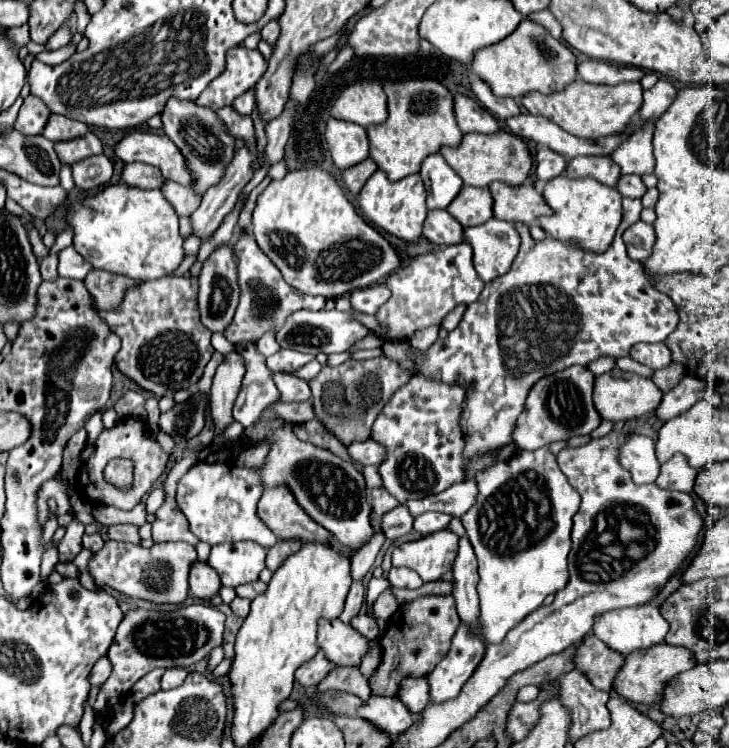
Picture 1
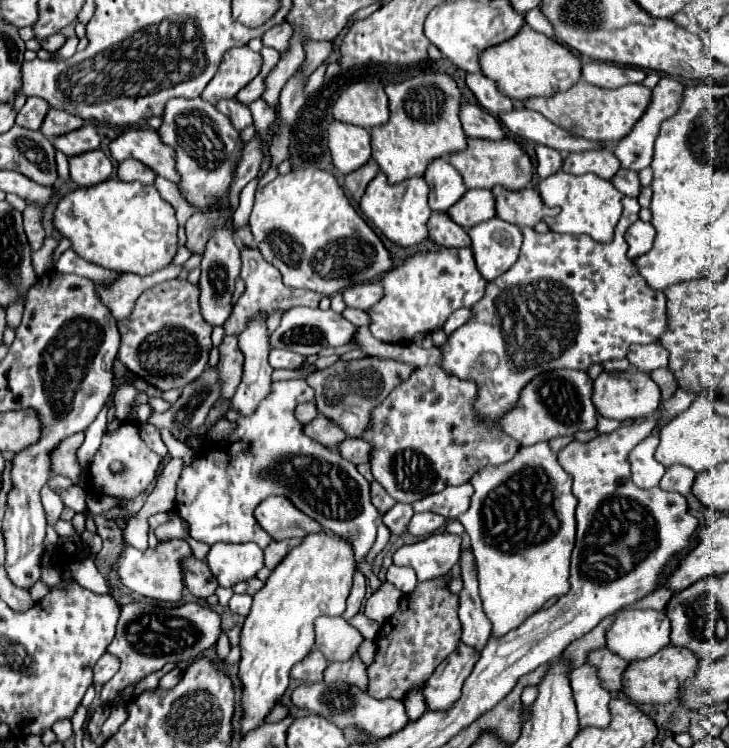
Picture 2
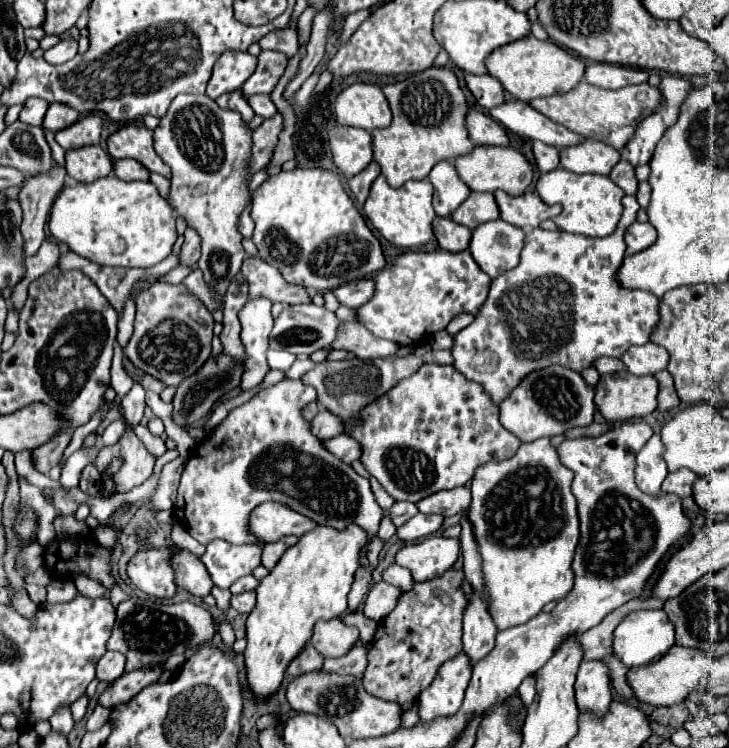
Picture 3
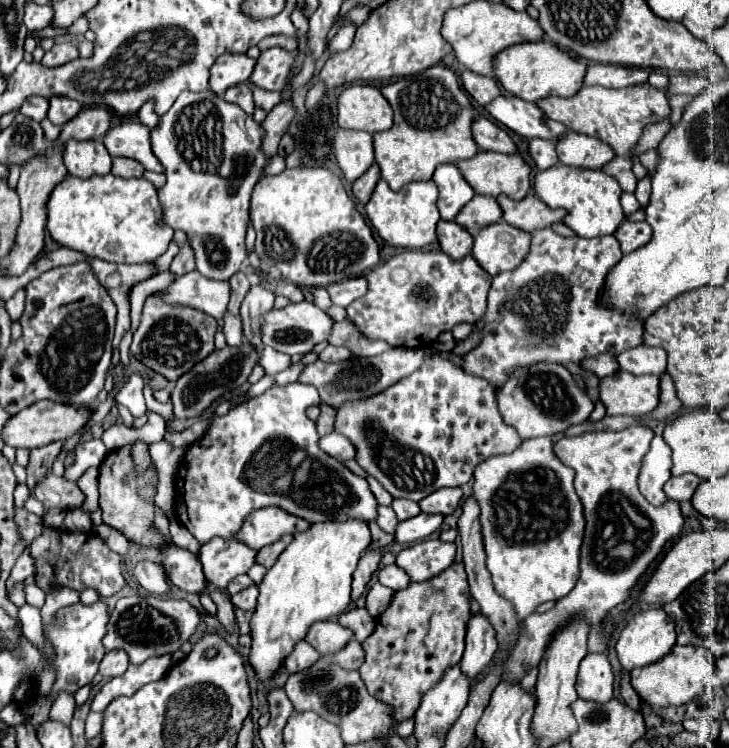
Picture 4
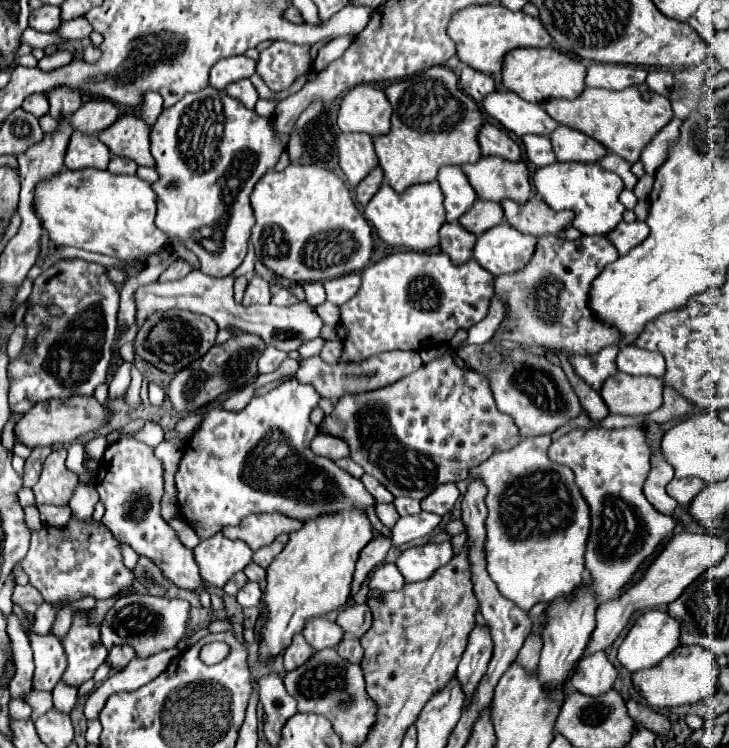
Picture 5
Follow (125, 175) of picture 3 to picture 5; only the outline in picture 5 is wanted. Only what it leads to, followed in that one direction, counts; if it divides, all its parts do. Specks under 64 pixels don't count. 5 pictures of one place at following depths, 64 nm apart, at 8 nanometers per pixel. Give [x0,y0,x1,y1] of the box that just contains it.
[108,156,138,174]

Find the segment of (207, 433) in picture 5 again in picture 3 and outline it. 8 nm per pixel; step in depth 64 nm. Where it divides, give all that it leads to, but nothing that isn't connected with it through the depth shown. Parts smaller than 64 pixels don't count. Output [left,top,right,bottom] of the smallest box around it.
[174,380,382,544]

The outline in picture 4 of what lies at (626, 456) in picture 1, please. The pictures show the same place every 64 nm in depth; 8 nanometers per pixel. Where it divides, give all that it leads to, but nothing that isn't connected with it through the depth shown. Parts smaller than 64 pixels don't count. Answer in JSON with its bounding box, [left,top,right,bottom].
[640,436,672,506]

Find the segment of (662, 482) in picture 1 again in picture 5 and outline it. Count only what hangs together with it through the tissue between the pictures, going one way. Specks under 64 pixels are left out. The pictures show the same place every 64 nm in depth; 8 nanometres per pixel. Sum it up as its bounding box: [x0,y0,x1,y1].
[666,478,704,504]

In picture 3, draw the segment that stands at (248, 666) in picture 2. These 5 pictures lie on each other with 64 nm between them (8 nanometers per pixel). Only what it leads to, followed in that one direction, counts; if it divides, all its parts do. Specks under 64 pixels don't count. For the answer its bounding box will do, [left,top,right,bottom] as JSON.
[244,524,368,702]

